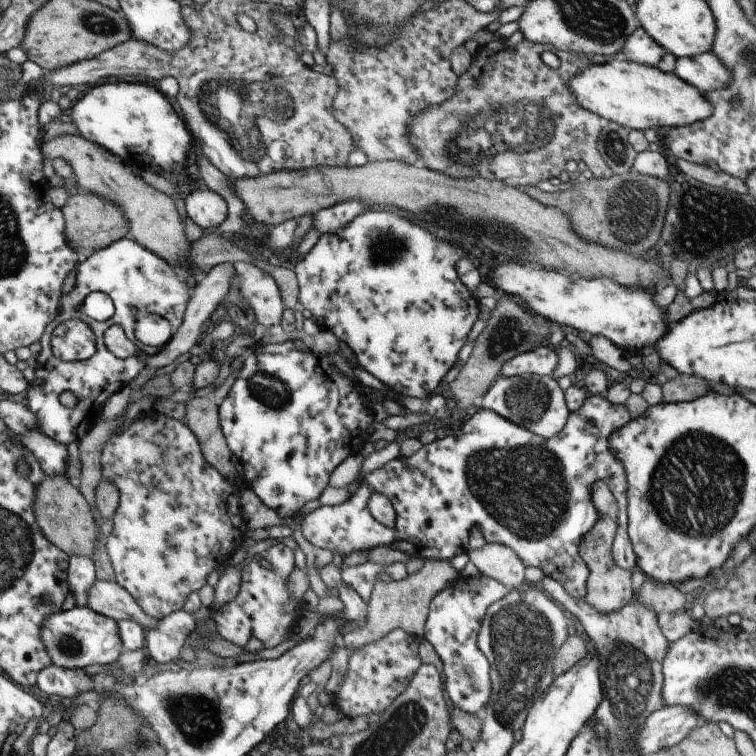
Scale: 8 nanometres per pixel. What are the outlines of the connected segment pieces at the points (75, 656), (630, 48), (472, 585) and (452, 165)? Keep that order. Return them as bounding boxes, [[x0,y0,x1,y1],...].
[[41,606,123,669],[620,26,662,66],[425,577,509,714],[407,35,615,192]]

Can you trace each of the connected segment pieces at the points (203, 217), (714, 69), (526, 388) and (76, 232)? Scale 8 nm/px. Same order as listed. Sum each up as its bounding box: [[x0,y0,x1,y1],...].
[[185,190,228,231],[673,52,733,94],[478,374,571,439],[61,191,129,261]]

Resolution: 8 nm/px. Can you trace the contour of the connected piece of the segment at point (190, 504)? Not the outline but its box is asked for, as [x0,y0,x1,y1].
[101,413,250,620]

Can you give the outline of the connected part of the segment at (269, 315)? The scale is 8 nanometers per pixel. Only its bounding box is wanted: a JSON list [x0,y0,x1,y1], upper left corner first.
[234,261,285,326]

